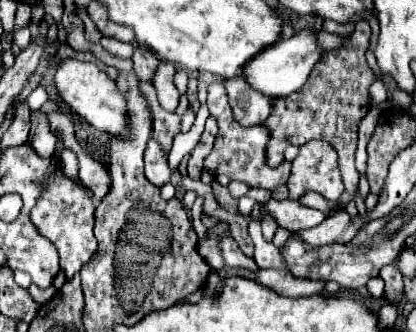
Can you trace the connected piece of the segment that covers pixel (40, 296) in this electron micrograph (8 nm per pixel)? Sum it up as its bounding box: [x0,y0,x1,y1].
[28,283,57,305]

